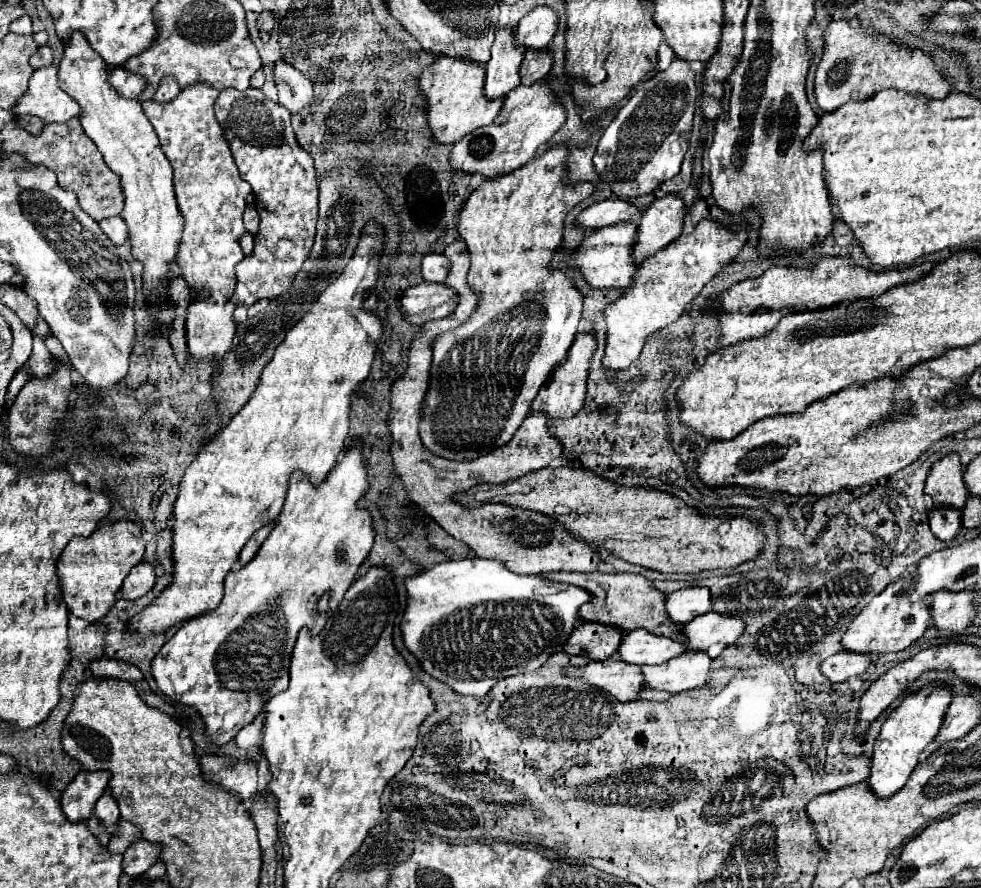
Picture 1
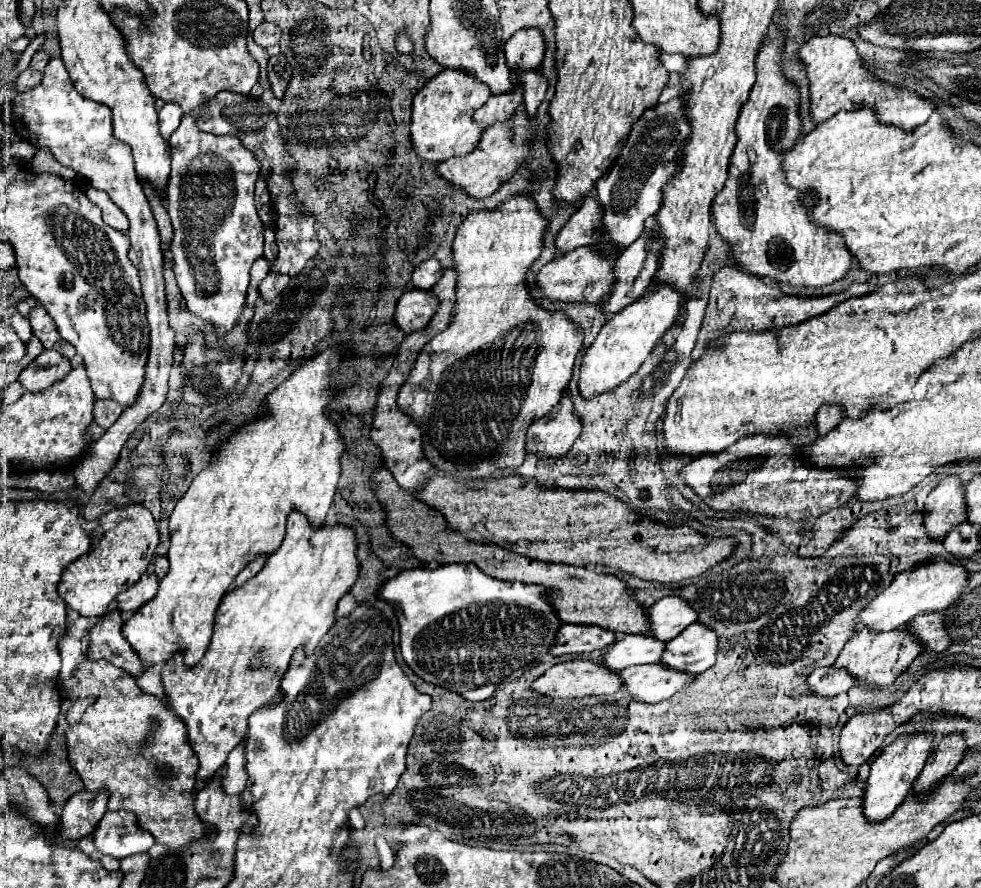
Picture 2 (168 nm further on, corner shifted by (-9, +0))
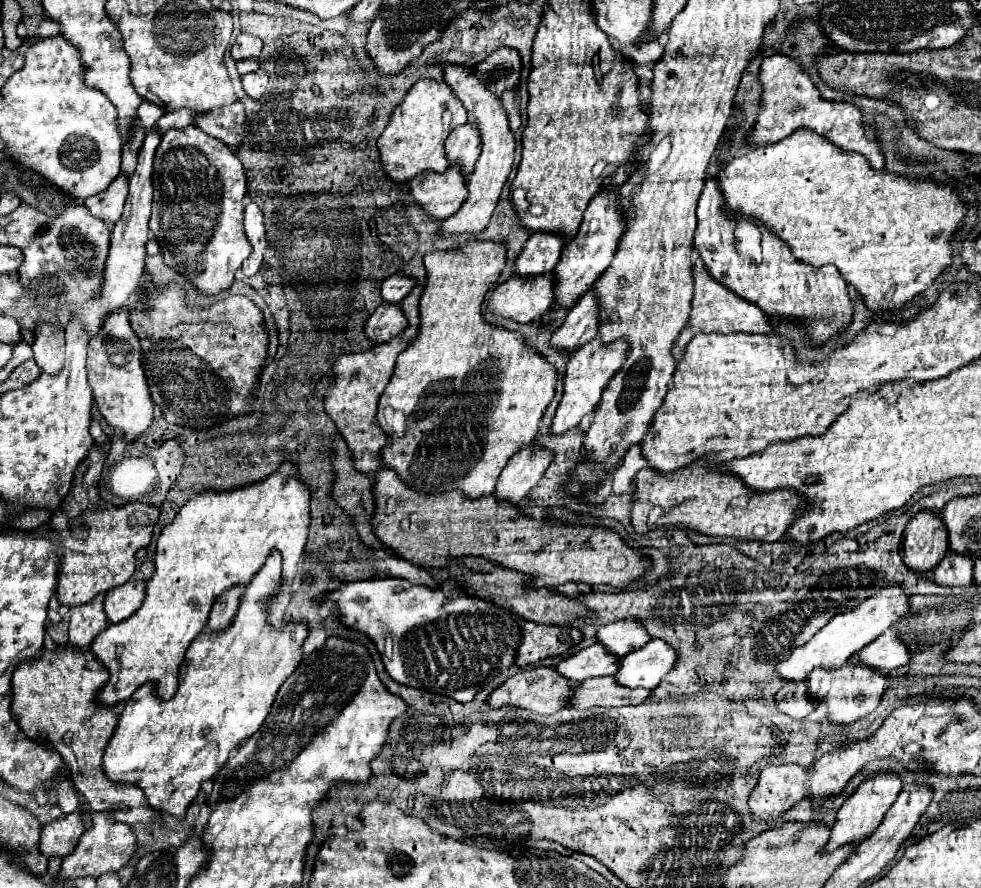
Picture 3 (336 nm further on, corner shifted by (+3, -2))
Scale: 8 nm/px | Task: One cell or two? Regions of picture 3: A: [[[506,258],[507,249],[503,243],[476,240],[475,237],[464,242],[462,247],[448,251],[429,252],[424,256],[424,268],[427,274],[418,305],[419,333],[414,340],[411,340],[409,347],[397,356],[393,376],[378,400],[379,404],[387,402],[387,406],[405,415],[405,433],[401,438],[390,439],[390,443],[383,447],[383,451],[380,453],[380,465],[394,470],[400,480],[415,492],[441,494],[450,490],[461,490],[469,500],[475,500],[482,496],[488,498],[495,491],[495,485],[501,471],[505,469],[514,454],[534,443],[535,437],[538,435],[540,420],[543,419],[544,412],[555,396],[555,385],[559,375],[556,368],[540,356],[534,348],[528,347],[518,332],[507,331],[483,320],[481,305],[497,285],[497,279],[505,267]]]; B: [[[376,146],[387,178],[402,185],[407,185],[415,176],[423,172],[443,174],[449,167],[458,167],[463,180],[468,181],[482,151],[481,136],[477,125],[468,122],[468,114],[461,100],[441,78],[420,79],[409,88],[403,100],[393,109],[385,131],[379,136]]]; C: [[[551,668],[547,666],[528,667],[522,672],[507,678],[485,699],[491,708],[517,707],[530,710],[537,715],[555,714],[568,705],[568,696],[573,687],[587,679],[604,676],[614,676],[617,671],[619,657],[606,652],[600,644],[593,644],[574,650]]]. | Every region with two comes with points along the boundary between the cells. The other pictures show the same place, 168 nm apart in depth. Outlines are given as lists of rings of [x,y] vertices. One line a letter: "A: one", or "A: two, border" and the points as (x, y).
A: one
B: two, border (467, 122), (455, 127), (444, 140), (444, 156), (450, 166)
C: two, border (551, 667), (563, 676), (573, 686)

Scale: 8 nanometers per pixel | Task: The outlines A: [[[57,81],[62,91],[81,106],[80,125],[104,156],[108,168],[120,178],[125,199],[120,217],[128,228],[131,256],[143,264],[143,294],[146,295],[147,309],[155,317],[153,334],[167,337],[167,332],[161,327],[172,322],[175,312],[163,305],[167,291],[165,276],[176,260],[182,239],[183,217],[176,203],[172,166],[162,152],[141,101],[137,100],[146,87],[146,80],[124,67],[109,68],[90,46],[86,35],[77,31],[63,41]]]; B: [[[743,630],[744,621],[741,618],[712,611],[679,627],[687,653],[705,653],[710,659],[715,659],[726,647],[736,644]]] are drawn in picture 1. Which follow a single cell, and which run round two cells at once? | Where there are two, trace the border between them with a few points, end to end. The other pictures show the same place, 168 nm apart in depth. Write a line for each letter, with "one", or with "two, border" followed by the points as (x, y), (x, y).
A: two, border (110, 68), (107, 75), (109, 83), (122, 95), (136, 99)
B: one

